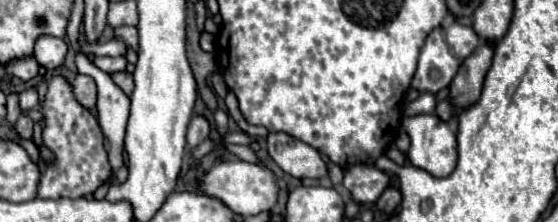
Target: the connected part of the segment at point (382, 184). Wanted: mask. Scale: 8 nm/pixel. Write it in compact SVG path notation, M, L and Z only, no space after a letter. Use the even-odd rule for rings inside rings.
M353 165L345 171L343 185L351 191L357 203L375 203L389 187L391 175L375 165Z

